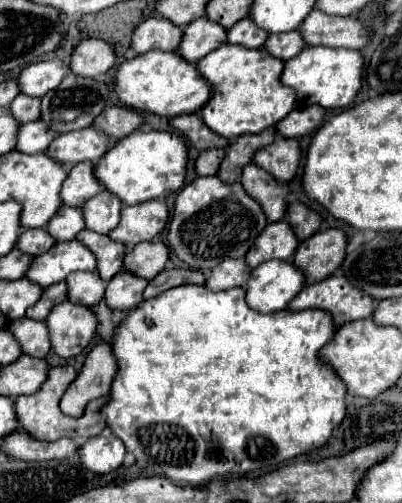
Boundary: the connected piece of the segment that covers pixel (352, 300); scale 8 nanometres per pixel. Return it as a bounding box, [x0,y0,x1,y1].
[289,275,375,327]

